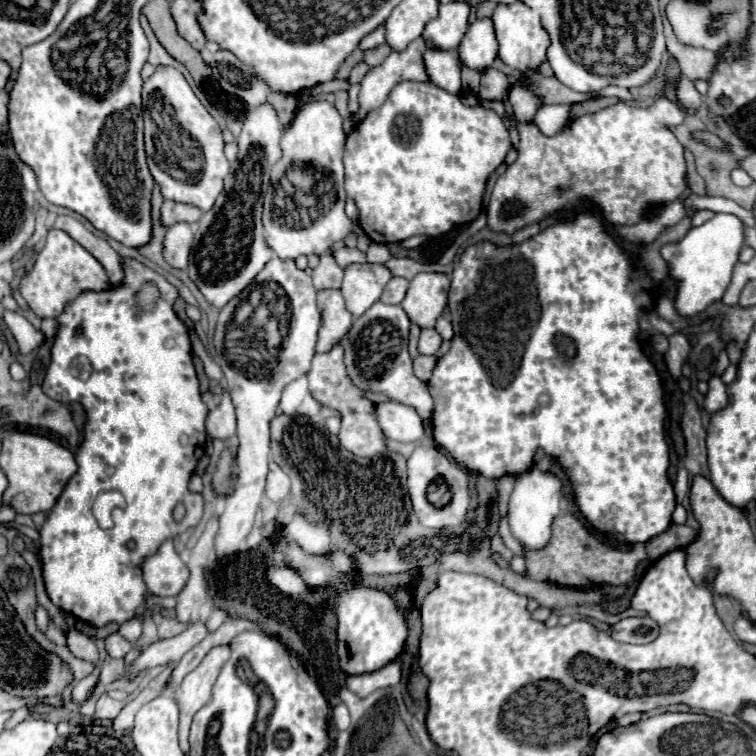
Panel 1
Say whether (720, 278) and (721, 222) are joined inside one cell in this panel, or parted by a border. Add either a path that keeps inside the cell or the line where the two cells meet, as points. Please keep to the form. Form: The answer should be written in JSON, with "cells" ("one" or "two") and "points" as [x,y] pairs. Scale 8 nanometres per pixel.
{"cells":"one","points":[[719,250]]}

